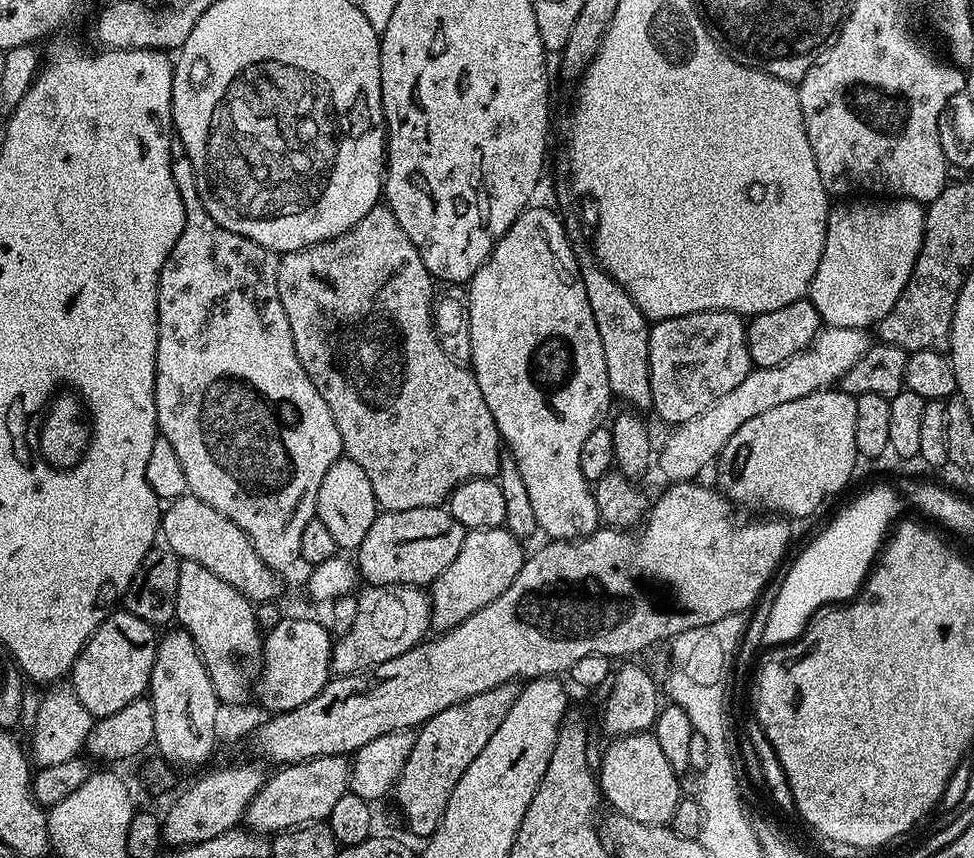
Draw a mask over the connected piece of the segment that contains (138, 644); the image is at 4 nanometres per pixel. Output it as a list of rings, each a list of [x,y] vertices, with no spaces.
[[[123,610],[113,611],[97,626],[94,634],[86,642],[84,649],[78,654],[70,673],[70,686],[76,692],[78,702],[90,710],[93,718],[118,714],[122,706],[130,706],[130,702],[141,699],[147,693],[148,683],[154,670],[158,632],[153,625],[142,618]]]

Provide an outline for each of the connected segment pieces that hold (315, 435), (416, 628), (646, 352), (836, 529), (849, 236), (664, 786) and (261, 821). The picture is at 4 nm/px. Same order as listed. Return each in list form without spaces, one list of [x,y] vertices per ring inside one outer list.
[[[180,154],[172,161],[172,177],[174,186],[178,186],[180,196],[184,200],[184,229],[174,242],[174,250],[166,258],[160,271],[160,281],[156,291],[156,321],[158,322],[158,346],[156,347],[156,426],[159,435],[174,446],[178,458],[182,461],[182,471],[186,473],[188,492],[206,502],[206,506],[214,506],[218,514],[226,514],[234,526],[238,526],[254,546],[258,558],[266,562],[266,566],[277,574],[300,560],[302,546],[302,530],[306,530],[306,522],[314,519],[318,502],[318,486],[322,486],[322,477],[334,461],[341,459],[344,447],[338,434],[338,426],[334,422],[334,414],[330,414],[330,406],[326,406],[326,398],[318,394],[314,382],[306,374],[302,362],[294,346],[294,334],[290,334],[290,318],[286,318],[286,310],[282,306],[282,298],[278,294],[278,266],[280,256],[258,242],[246,238],[242,234],[234,234],[226,230],[202,206],[200,195],[196,189],[194,166],[188,157]]]
[[[378,584],[365,589],[364,593],[356,596],[358,614],[354,626],[332,645],[332,672],[336,676],[353,676],[356,672],[366,672],[382,662],[390,662],[390,658],[398,658],[398,654],[406,654],[406,650],[419,644],[432,628],[432,601],[423,587],[410,584]]]
[[[591,255],[579,257],[580,277],[586,286],[586,298],[590,298],[590,311],[594,313],[594,326],[602,338],[602,354],[606,354],[606,378],[610,382],[613,397],[625,400],[625,405],[636,410],[651,409],[650,394],[650,342],[648,317],[638,310],[616,279],[596,263]]]
[[[878,484],[848,503],[830,524],[799,554],[780,588],[764,626],[763,645],[780,647],[792,643],[804,632],[820,609],[853,599],[885,543],[891,526],[906,504],[894,487]]]
[[[856,198],[853,204],[844,204],[848,202],[840,202],[840,204],[831,209],[828,214],[828,225],[826,226],[826,246],[822,250],[822,262],[818,262],[818,270],[814,274],[812,284],[808,288],[808,296],[812,304],[818,310],[821,321],[829,328],[863,328],[865,330],[879,325],[882,318],[886,318],[886,314],[890,314],[890,310],[894,306],[894,302],[898,302],[898,294],[902,294],[902,290],[906,286],[906,282],[910,278],[910,274],[914,270],[914,262],[918,258],[918,254],[922,250],[922,238],[924,237],[924,213],[925,205],[919,200],[905,200],[903,198]]]
[[[651,731],[635,732],[615,737],[611,743],[600,760],[600,768],[598,764],[598,783],[603,799],[612,803],[611,811],[634,822],[667,825],[682,799],[681,777],[666,762],[655,735]]]
[[[319,756],[300,764],[289,764],[269,775],[254,794],[246,813],[246,824],[257,834],[275,834],[302,824],[327,821],[338,798],[349,791],[350,764],[342,756]]]

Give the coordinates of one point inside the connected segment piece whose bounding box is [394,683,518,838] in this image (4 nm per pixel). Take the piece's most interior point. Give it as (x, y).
(442, 747)

